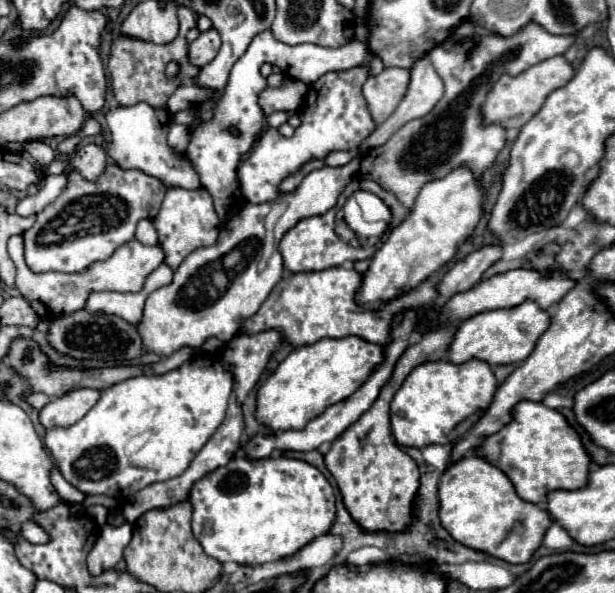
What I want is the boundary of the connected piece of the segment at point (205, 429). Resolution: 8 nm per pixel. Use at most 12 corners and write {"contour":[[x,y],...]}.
{"contour":[[194,356],[46,430],[60,474],[126,498],[180,476],[232,374]]}

